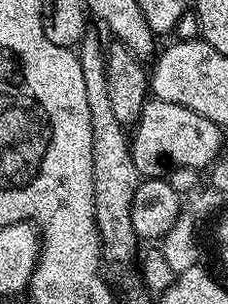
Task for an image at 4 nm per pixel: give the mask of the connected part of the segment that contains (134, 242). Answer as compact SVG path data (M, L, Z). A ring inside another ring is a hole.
M92 36L84 37L77 47L81 72L85 76L85 96L89 100L89 120L93 124L93 192L95 193L95 223L103 245L103 261L127 266L136 261L141 239L133 232L133 192L137 192L141 175L133 164L128 131L117 120L113 104L109 104L109 88L105 84L104 43Z

